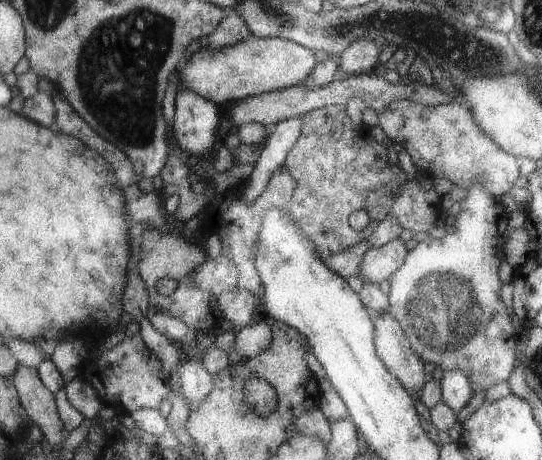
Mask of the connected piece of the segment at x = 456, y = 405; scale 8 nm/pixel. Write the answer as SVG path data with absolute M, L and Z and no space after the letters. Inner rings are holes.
M459 369L444 371L440 387L442 390L441 402L456 413L460 412L474 394L469 379Z

